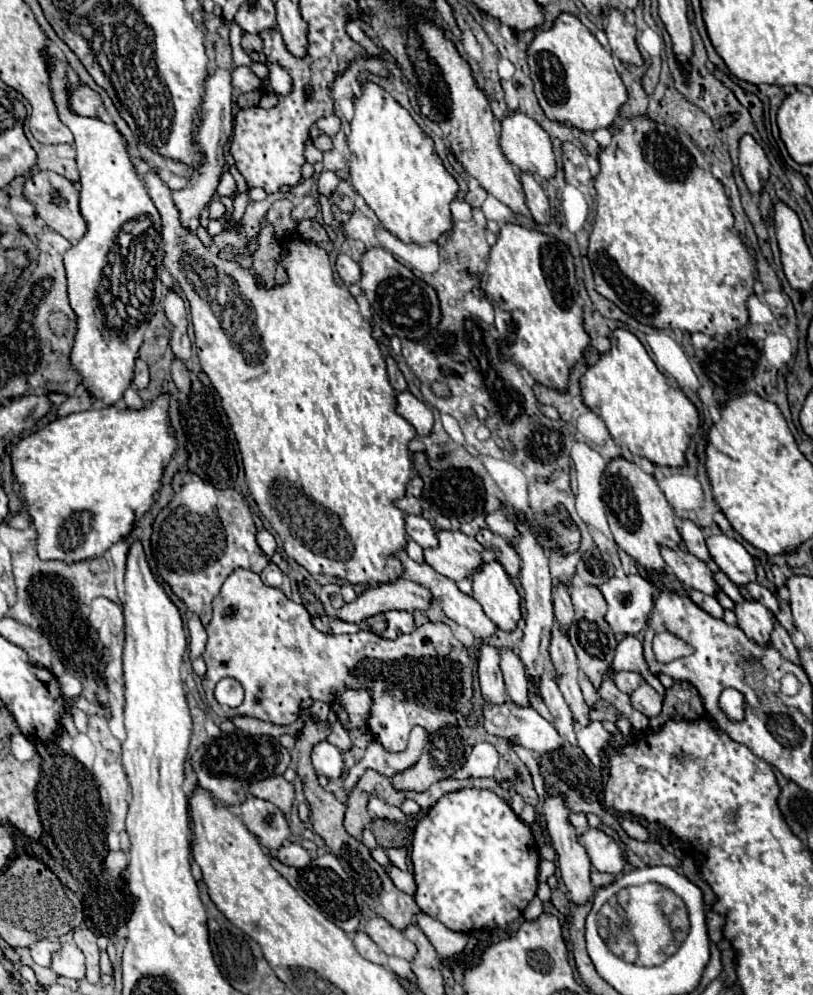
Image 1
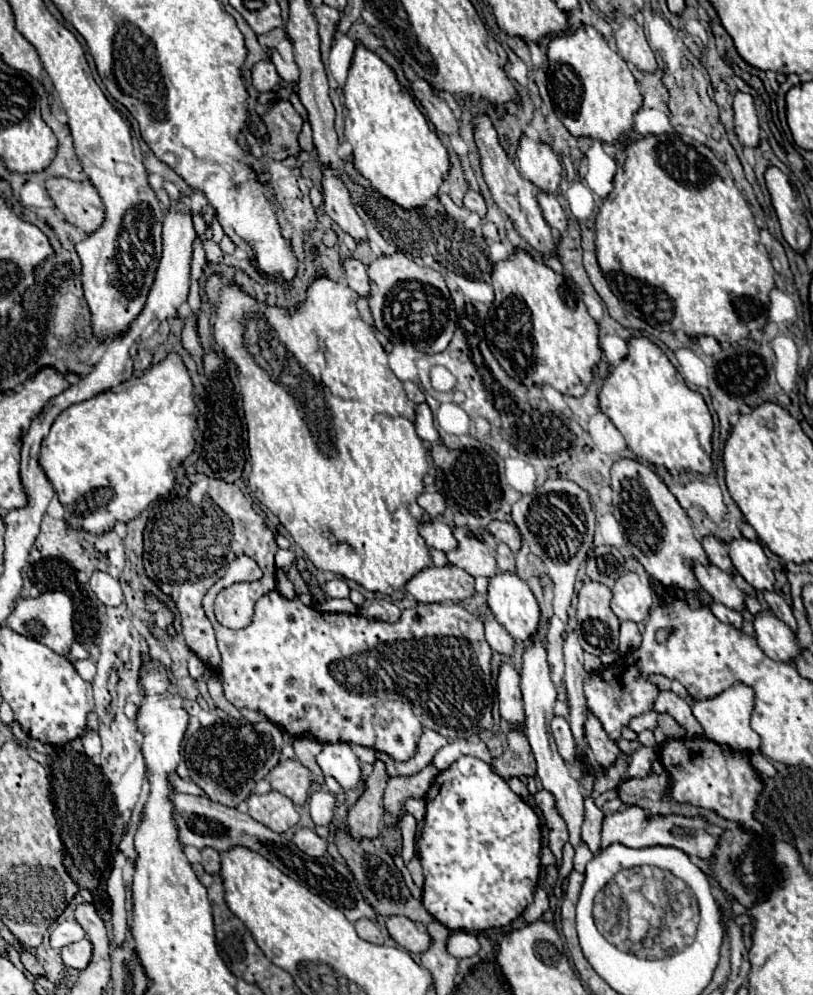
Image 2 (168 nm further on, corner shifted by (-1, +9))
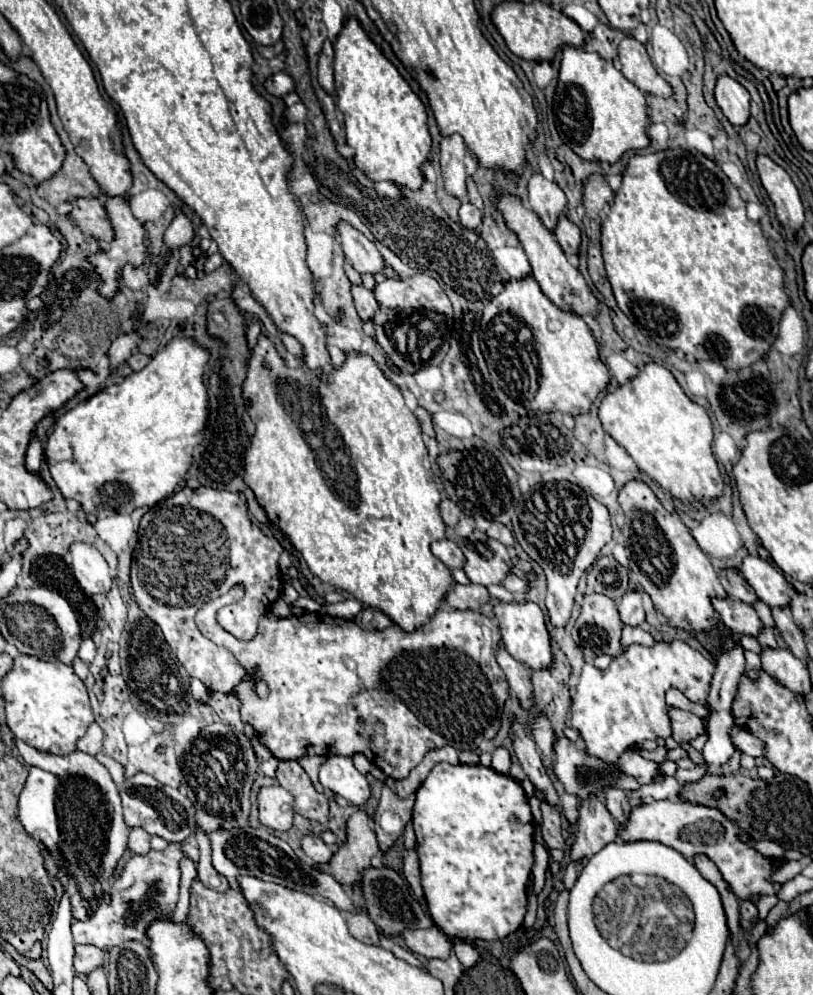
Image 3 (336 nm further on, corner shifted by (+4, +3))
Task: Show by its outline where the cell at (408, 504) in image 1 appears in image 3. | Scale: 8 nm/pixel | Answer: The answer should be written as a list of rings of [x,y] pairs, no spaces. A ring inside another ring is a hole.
[[[443,499],[443,501],[439,503],[439,513],[441,513],[443,523],[449,525],[449,527],[455,527],[455,523],[459,521],[459,509],[457,509],[457,505],[455,505],[453,501],[449,501],[449,499]]]

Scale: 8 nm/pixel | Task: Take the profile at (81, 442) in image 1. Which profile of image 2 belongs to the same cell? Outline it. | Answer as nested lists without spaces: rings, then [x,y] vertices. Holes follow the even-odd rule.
[[[168,353],[164,361],[152,365],[140,377],[132,377],[114,389],[62,411],[42,441],[40,465],[66,509],[70,527],[82,527],[96,535],[106,533],[116,521],[136,519],[154,499],[172,491],[176,469],[196,447],[192,437],[196,429],[194,413],[194,383],[182,357],[176,353]]]

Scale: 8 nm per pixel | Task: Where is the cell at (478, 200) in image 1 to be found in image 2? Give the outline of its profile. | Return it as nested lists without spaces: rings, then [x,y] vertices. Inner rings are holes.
[[[472,189],[464,195],[464,207],[470,209],[470,211],[474,211],[474,213],[478,213],[480,217],[486,215],[486,203],[484,203],[482,195],[476,193],[476,191],[472,191]]]

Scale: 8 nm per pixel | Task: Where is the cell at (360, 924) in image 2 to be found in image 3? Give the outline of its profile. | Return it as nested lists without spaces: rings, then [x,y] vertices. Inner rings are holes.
[[[355,913],[347,917],[349,931],[355,939],[359,939],[365,945],[379,945],[379,933],[377,925],[365,915],[365,913]]]

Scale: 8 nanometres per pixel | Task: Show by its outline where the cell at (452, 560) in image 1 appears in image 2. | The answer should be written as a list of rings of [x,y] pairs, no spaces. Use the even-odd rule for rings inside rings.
[[[456,527],[454,537],[458,539],[458,549],[448,553],[448,559],[470,573],[472,577],[494,577],[498,573],[496,565],[496,545],[498,541],[488,533],[470,533],[466,527]]]

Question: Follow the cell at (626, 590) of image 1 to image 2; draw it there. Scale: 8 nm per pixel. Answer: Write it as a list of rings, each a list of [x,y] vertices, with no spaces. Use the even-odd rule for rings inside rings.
[[[624,573],[612,589],[612,611],[620,621],[640,623],[654,605],[654,591],[636,573]]]

